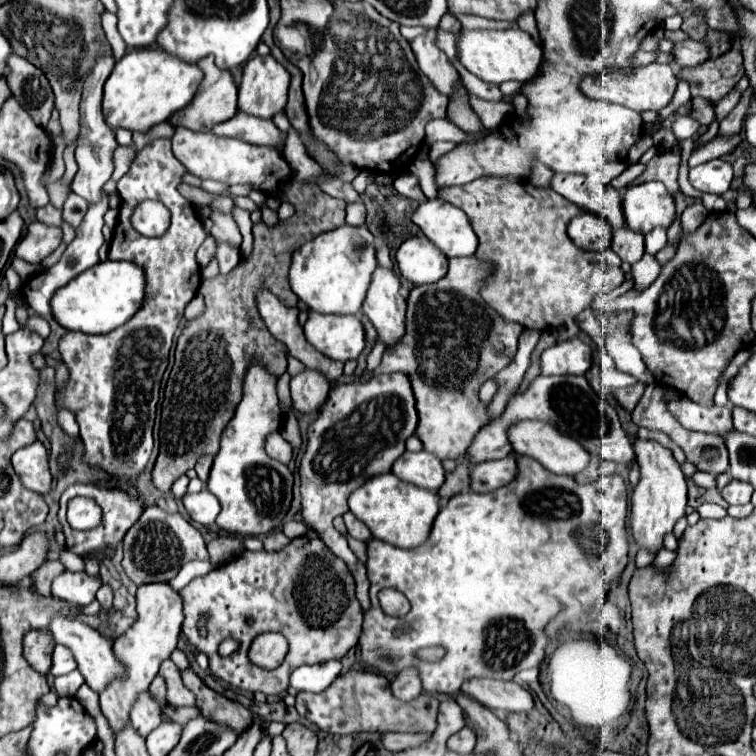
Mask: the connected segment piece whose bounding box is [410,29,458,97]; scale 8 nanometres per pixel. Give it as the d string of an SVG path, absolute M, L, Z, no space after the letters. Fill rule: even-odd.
M428 29L424 35L418 35L416 39L410 41L410 45L422 73L434 83L434 87L440 93L452 97L454 93L452 85L458 81L458 73L448 63L446 53L436 45L436 29Z

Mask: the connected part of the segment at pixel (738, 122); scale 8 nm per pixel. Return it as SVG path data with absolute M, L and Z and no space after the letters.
M748 87L748 89L742 93L740 103L738 103L738 105L732 109L732 113L720 123L718 137L728 139L728 137L734 137L734 135L740 131L740 127L742 127L742 119L744 119L744 115L746 115L746 109L748 109L748 101L750 101L750 97L752 97L752 87Z

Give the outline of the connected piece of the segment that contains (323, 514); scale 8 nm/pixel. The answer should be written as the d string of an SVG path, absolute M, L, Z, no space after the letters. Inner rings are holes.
M378 375L366 383L342 383L334 387L328 399L320 405L316 419L308 425L308 447L300 463L300 503L302 519L316 529L322 541L336 553L356 579L356 597L364 611L370 607L366 565L352 553L342 533L332 525L332 519L348 511L348 495L378 473L388 473L392 463L406 451L406 439L416 433L418 413L414 407L412 387L406 375Z

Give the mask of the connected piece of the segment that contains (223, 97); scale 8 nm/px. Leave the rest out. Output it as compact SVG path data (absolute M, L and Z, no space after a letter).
M204 57L198 63L198 67L204 71L204 79L198 87L198 93L188 107L176 111L176 115L170 117L172 127L188 127L192 131L208 131L216 123L222 123L222 121L230 119L232 115L236 115L236 111L238 111L238 87L234 83L232 73L228 69L216 67L214 57Z

